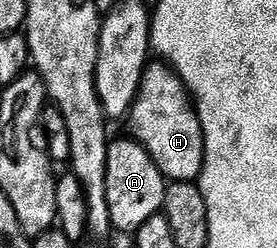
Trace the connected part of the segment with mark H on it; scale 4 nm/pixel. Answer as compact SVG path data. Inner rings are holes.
M166 63L158 64L148 64L143 70L143 79L129 112L130 136L143 145L145 151L149 151L153 163L157 163L164 178L198 182L205 151L199 112L195 110L187 86L179 78L179 74Z

